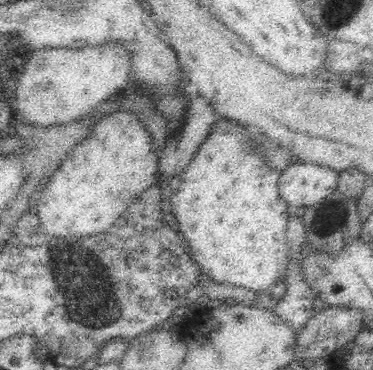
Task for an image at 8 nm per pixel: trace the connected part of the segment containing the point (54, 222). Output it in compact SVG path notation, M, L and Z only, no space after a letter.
M120 110L101 118L100 122L97 121L92 126L92 132L80 144L74 146L70 156L74 168L62 168L62 166L58 168L35 199L33 211L40 218L39 222L44 233L51 238L68 235L88 236L108 230L108 226L116 223L116 218L122 216L139 192L157 183L158 157L150 132L139 122L136 115Z

